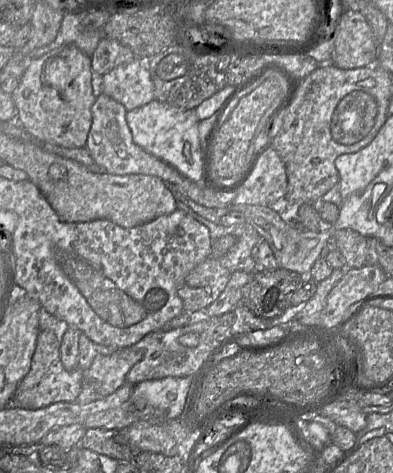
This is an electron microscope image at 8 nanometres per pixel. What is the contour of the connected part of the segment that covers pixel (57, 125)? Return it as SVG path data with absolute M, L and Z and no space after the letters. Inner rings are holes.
M67 45L31 59L12 93L18 123L39 141L67 148L86 145L91 128L91 107L98 95L91 57Z

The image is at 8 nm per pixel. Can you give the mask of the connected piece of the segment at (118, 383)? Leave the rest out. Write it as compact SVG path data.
M118 349L110 355L98 355L91 366L83 371L81 390L75 402L87 404L117 391L126 381L126 375L134 364L139 362L143 353L139 349Z

